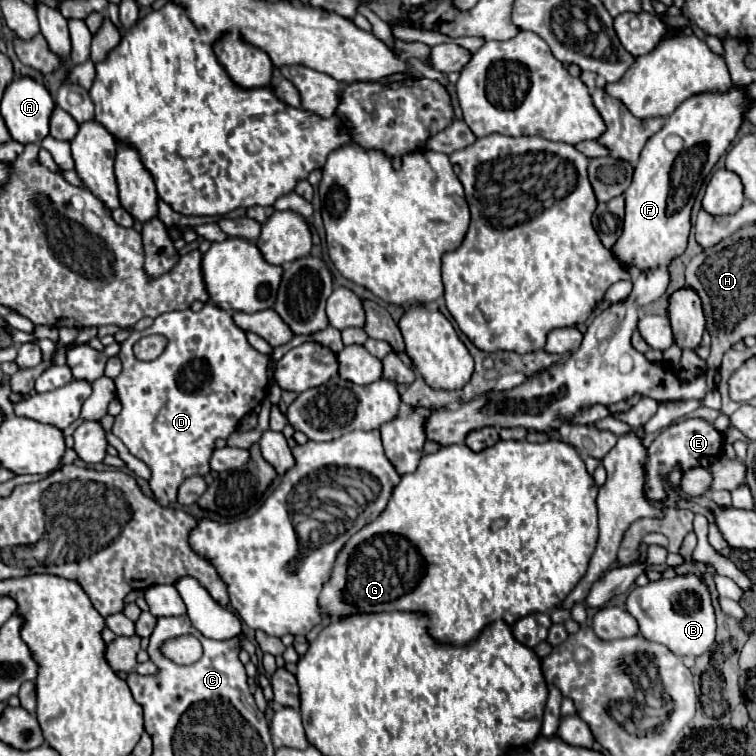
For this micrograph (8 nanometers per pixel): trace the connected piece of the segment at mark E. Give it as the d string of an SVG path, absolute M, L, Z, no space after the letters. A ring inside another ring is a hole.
M685 419L681 423L673 423L665 427L647 449L647 467L645 467L645 485L643 485L645 499L665 501L667 491L663 481L675 467L681 467L681 471L689 471L693 467L709 467L717 463L719 455L723 453L723 445L725 445L723 433L719 433L713 427L713 423L705 419Z

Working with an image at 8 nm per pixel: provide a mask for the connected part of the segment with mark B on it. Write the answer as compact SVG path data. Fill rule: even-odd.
M677 575L675 579L651 581L645 587L635 587L627 597L627 611L637 619L641 635L649 641L667 645L679 657L701 655L709 651L715 641L715 611L707 587L695 575ZM687 599L697 601L695 607L687 609ZM681 609L681 611L679 611Z

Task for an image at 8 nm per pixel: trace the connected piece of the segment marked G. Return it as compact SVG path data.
M549 439L545 443L529 443L529 441L497 441L497 445L473 453L467 445L447 445L441 447L437 453L423 455L421 463L415 473L403 475L401 483L395 487L393 497L389 505L385 507L385 513L365 525L359 533L355 533L349 539L349 545L339 553L337 565L333 569L333 577L323 585L319 605L321 613L329 613L331 617L345 617L349 613L381 613L381 611L427 611L429 613L429 633L441 641L451 645L465 645L473 637L479 635L479 631L497 621L503 619L507 625L517 623L521 617L527 617L529 613L547 613L553 607L561 605L573 585L585 575L589 557L593 555L595 543L597 543L597 493L599 487L593 479L593 475L587 471L585 461L577 453L577 449L565 441Z

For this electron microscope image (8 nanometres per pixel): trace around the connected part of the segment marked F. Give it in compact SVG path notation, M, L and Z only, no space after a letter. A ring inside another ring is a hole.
M733 83L727 91L697 93L683 101L667 123L657 131L641 151L633 181L625 191L625 223L623 233L613 247L621 263L637 269L649 269L671 263L687 247L689 215L705 175L713 169L717 159L727 151L745 123L745 111L753 105L745 85ZM677 135L683 139L681 151L669 151L665 139Z

